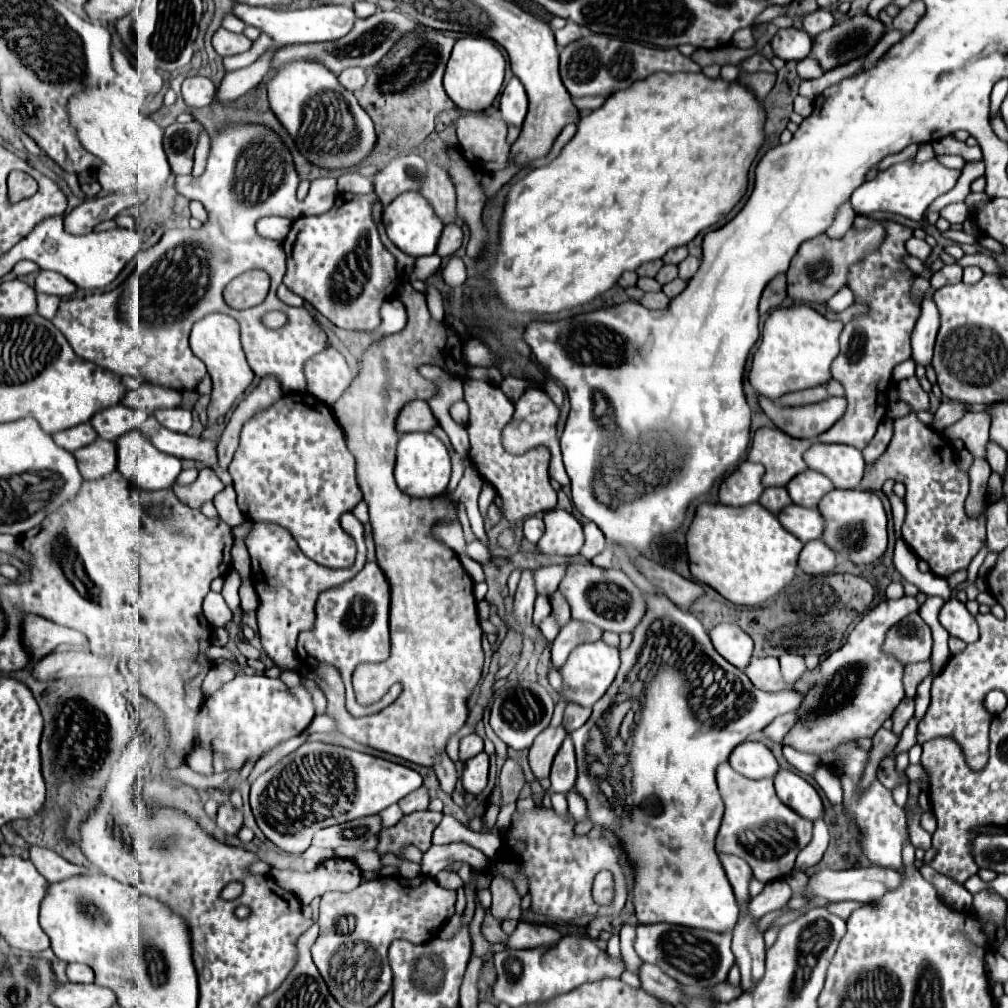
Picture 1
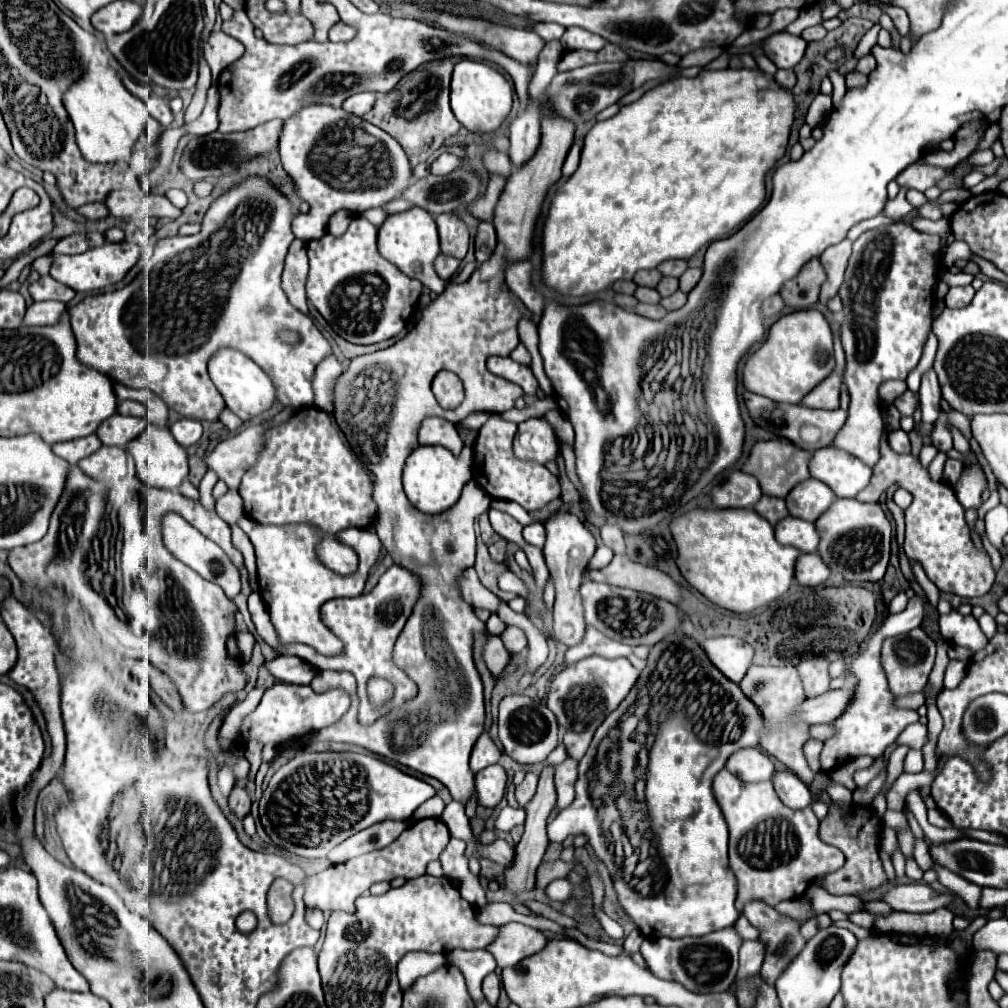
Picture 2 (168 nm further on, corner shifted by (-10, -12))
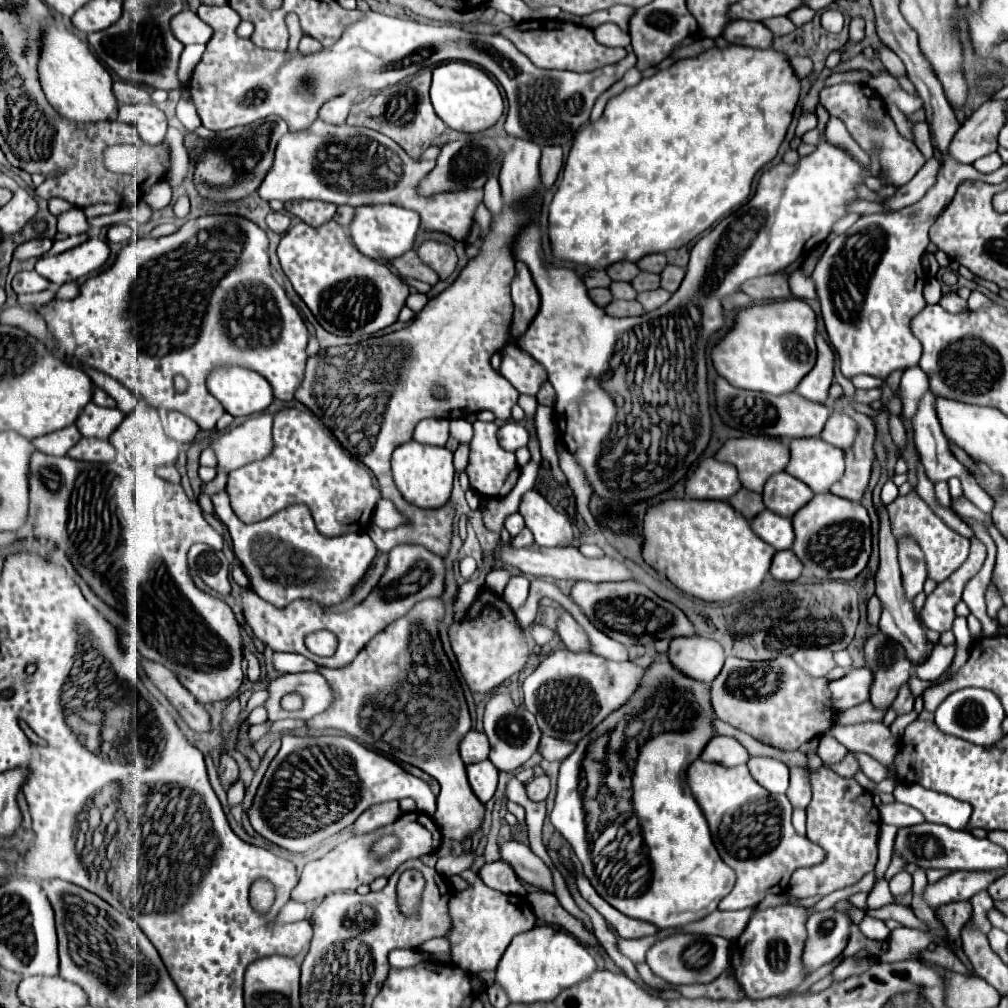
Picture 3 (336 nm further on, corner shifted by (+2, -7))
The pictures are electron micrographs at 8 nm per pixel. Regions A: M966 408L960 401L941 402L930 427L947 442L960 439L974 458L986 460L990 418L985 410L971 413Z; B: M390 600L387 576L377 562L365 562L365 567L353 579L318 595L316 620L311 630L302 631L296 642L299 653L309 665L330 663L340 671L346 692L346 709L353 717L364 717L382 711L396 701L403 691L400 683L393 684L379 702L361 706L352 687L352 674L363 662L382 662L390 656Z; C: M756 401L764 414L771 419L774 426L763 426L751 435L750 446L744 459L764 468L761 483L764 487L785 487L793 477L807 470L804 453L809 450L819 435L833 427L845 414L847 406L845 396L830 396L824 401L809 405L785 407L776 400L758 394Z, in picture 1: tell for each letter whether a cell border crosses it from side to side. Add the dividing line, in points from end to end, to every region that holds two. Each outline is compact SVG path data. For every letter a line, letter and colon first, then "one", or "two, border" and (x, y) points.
A: two, border (968, 412), (965, 412), (954, 423), (950, 424), (941, 434)
B: one
C: two, border (774, 426), (791, 436), (809, 438), (812, 441)

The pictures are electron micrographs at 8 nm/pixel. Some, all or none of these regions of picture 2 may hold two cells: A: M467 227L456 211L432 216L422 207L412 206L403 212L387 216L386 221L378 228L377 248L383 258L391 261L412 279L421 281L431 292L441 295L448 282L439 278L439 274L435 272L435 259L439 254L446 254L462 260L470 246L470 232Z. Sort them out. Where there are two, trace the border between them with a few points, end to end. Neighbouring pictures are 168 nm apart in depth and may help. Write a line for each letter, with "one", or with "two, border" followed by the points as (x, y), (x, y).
A: two, border (434, 216), (438, 235), (440, 253)

